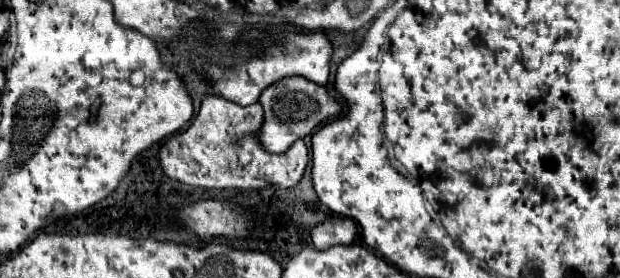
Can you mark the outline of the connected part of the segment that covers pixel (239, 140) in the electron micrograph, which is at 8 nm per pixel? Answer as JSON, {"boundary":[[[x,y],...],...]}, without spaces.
{"boundary":[[[205,97],[185,133],[173,135],[159,153],[163,171],[181,183],[205,189],[263,189],[267,185],[293,187],[307,167],[307,147],[297,139],[285,153],[269,153],[259,141],[263,107],[241,107],[223,97]]]}

